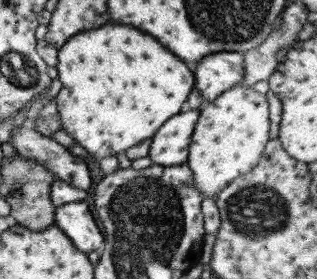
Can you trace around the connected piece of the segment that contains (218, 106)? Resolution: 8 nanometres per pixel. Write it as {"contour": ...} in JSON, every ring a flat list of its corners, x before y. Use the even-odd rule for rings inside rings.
{"contour":[[235,84,215,99,203,102,188,147,187,165,195,189,202,197,216,195,232,179,246,174,261,161,261,152,268,141,267,101,252,87]]}

